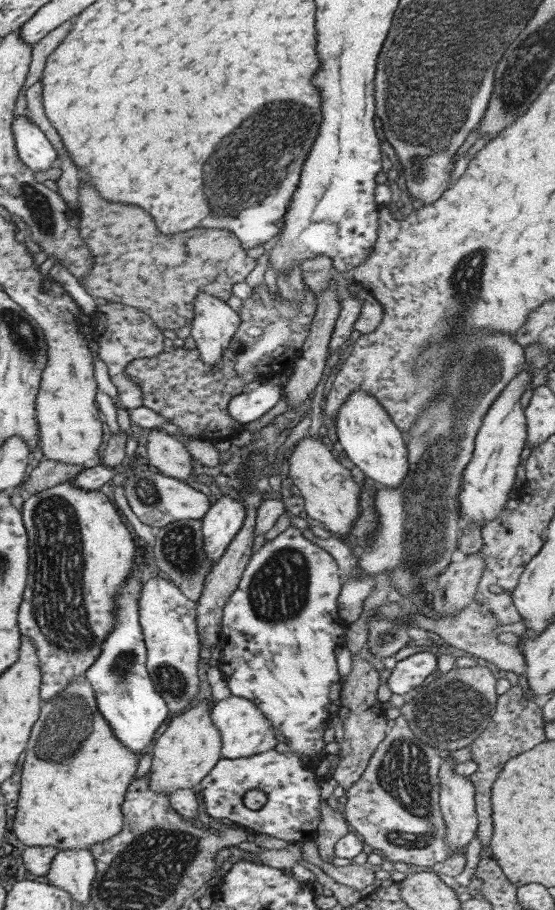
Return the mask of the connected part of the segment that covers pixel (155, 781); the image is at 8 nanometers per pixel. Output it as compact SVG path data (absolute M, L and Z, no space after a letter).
M208 698L196 701L187 711L178 713L161 737L154 742L150 781L148 781L150 789L156 792L162 791L167 796L178 789L193 789L222 759L222 737L211 717L214 703L214 700L210 701Z

